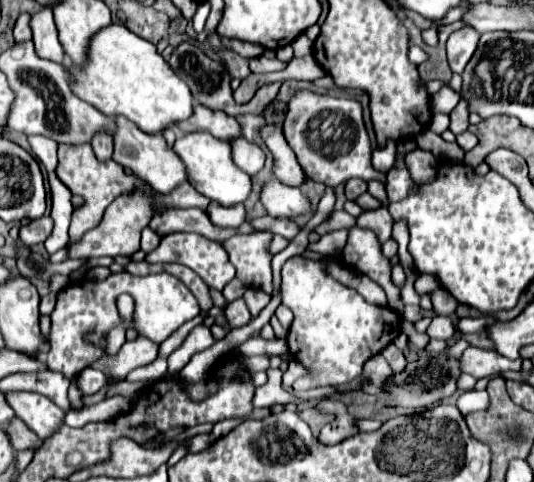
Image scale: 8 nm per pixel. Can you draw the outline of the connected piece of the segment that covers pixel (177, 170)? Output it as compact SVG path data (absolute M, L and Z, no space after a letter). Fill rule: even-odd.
M121 116L115 118L115 122L119 124L119 132L115 132L115 140L113 140L115 142L115 152L113 152L115 162L131 168L135 176L139 176L141 180L147 180L147 184L151 184L159 194L171 194L177 186L189 182L189 172L183 160L175 156L171 148L167 148L163 136L145 134L135 124L131 124L131 120L123 120Z

